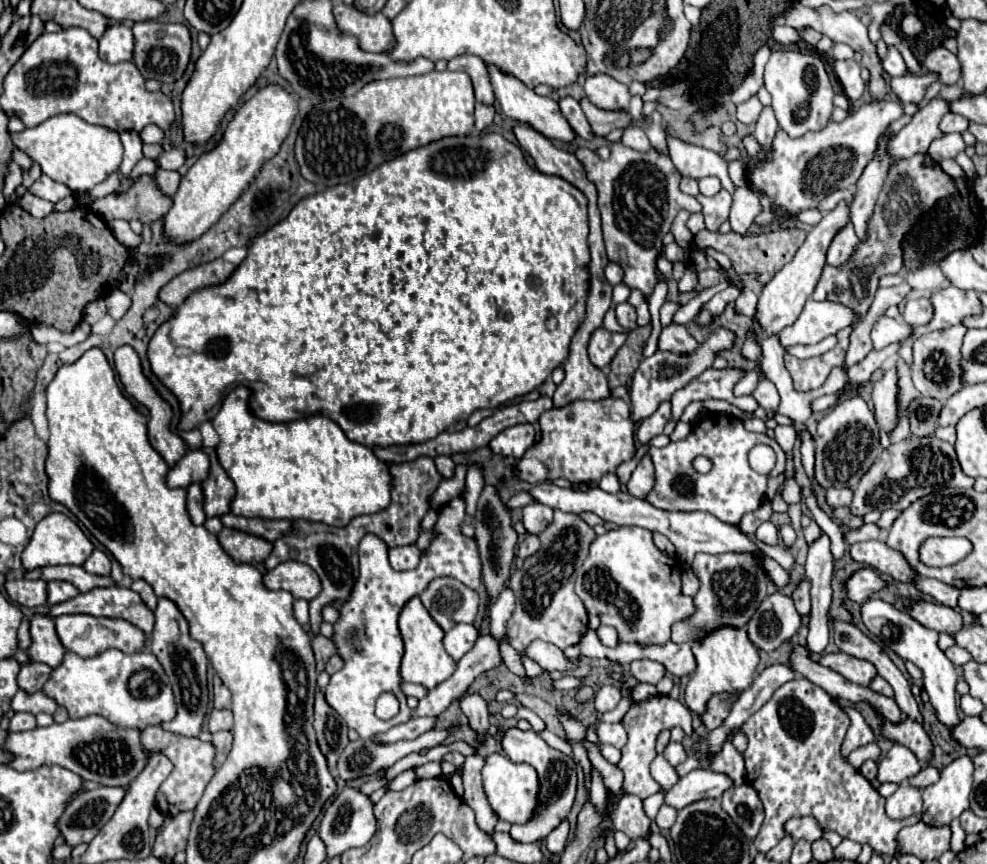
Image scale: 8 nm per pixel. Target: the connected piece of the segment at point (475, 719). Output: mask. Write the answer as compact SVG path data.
M464 693L460 699L460 709L462 713L470 719L470 727L482 737L488 729L488 719L490 719L490 713L488 713L488 703L484 697L480 697L478 693Z

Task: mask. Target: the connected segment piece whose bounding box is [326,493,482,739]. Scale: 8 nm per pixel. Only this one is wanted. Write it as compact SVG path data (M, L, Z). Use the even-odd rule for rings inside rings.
M464 493L450 499L450 503L442 505L438 511L438 519L434 525L436 537L430 541L428 549L422 551L420 565L414 571L396 573L388 563L380 563L380 541L374 535L366 535L360 541L360 577L350 591L350 597L340 607L340 617L334 623L332 641L336 645L336 653L344 661L344 667L330 677L330 685L326 687L328 705L348 723L350 729L356 729L360 739L372 739L380 733L386 733L390 727L398 723L406 723L412 717L412 711L406 705L406 695L400 689L400 661L404 655L404 643L398 631L398 615L408 599L420 595L428 583L436 577L456 577L470 589L478 589L480 579L480 559L476 551L474 539L462 535L460 527L466 517L466 501ZM392 691L398 695L400 713L388 721L382 721L374 715L374 703L380 693Z

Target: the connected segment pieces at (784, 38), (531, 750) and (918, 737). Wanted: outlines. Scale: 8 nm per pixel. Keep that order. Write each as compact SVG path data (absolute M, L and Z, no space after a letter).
M774 29L772 37L778 43L796 43L796 41L802 39L802 31L796 31L796 29Z
M510 727L502 735L502 749L514 763L528 763L538 771L540 779L540 803L536 807L536 815L526 825L512 825L510 835L520 843L534 843L544 839L562 819L568 817L574 795L576 795L576 763L572 757L548 747L544 739L536 731L520 731L518 727Z
M902 717L900 723L882 719L882 735L892 743L900 743L900 745L912 749L914 755L922 763L926 763L930 759L930 753L932 753L930 737L922 729L922 725L918 721L912 721L910 717Z

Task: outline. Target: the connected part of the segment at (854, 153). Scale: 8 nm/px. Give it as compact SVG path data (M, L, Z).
M900 99L876 101L876 103L866 103L860 109L852 111L842 123L830 121L824 129L810 131L798 139L792 139L782 129L778 129L772 141L772 149L766 153L768 157L766 161L758 159L762 145L756 141L756 137L746 135L742 139L742 145L746 149L748 167L750 167L748 187L758 195L762 205L762 213L754 219L754 223L770 225L778 221L776 215L778 207L786 209L786 213L782 215L788 221L796 221L792 213L816 209L818 203L832 191L852 189L860 179L866 163L872 159L878 137L902 113L904 113L904 105Z

